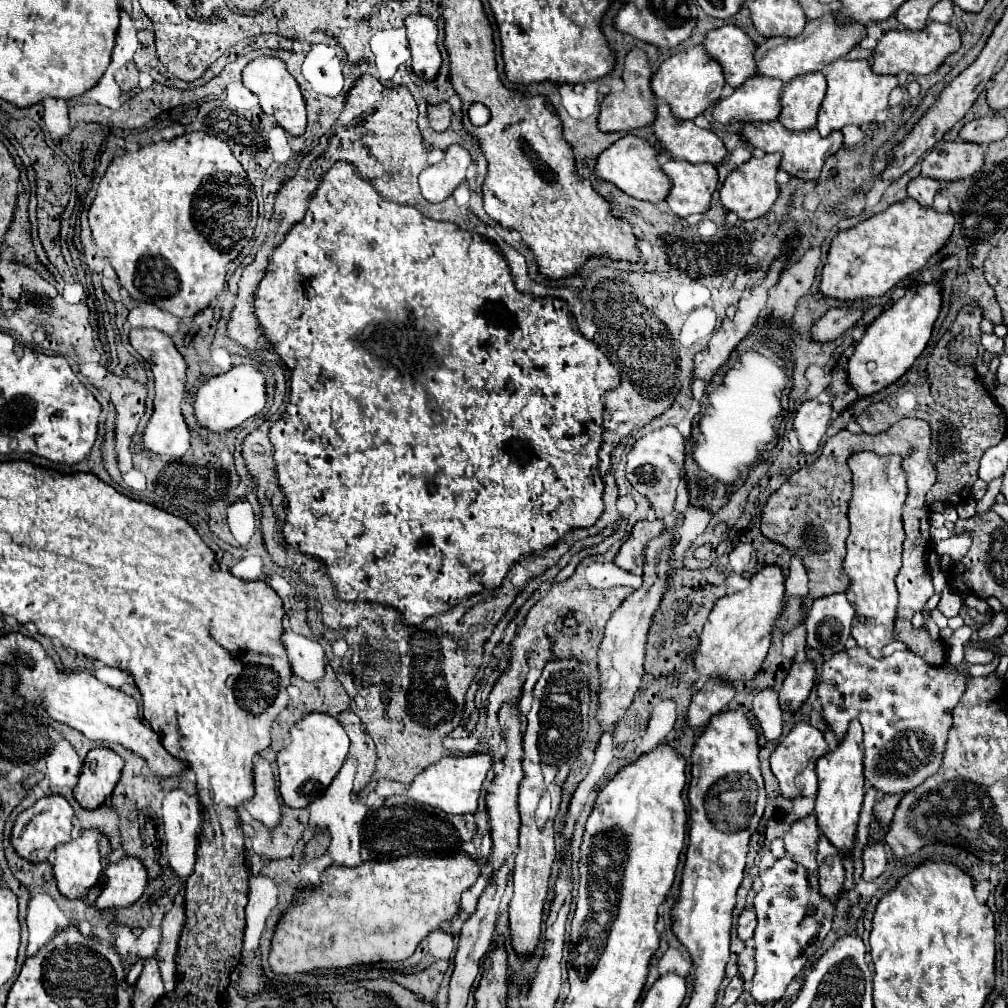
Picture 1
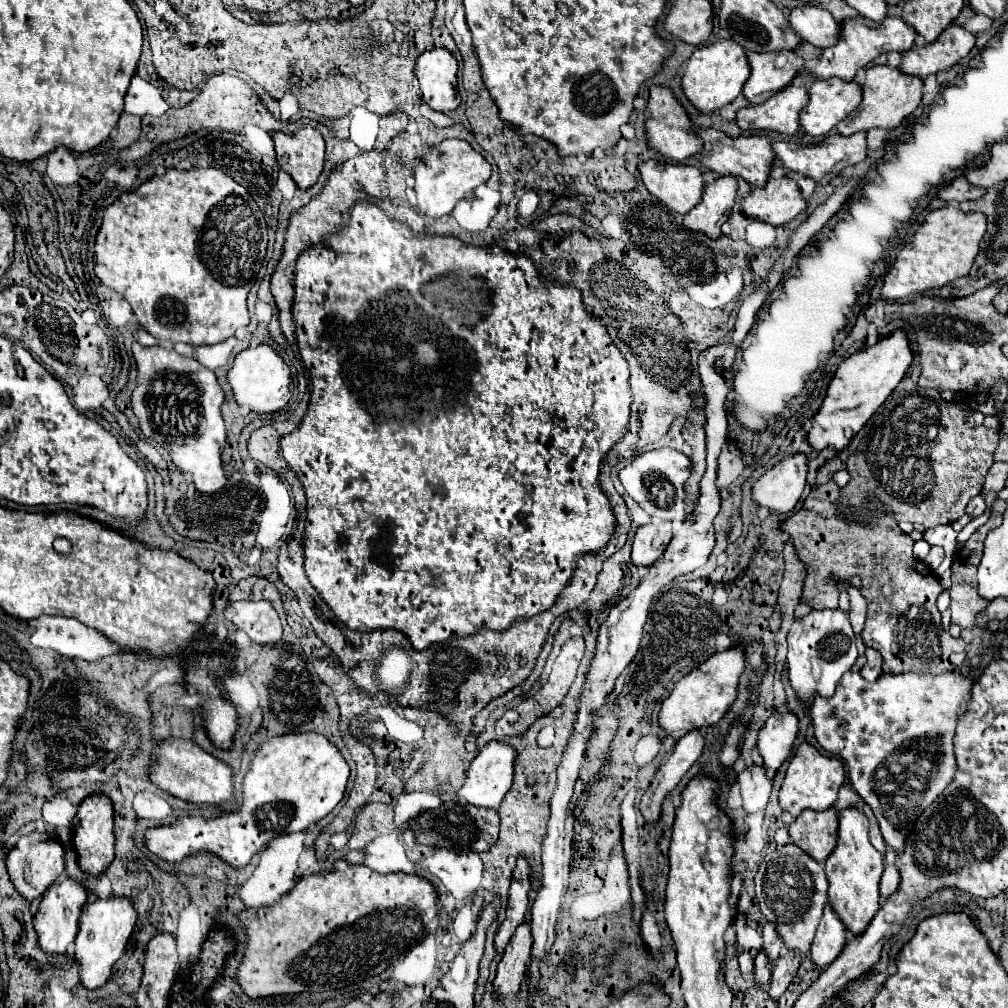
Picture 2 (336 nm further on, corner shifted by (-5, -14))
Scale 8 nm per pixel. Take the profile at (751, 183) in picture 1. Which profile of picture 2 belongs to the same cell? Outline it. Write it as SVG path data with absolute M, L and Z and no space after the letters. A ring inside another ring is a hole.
M785 176L769 178L763 188L753 188L751 194L743 198L741 208L749 218L781 226L801 214L807 208L807 200L801 196L797 182Z

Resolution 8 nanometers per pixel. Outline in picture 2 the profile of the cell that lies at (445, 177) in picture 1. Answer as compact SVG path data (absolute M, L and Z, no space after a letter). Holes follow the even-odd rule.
M449 138L431 148L429 154L421 158L421 164L413 170L413 192L417 196L417 210L431 218L441 218L451 214L455 204L473 188L487 182L491 176L491 164L473 150L465 140Z

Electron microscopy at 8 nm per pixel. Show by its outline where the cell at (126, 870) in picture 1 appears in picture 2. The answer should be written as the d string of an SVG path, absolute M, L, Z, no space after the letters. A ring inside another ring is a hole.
M109 898L97 900L83 908L79 920L79 932L75 938L75 962L79 964L79 982L83 988L101 988L111 978L113 964L123 956L129 936L133 932L137 920L137 912L131 900L125 898Z

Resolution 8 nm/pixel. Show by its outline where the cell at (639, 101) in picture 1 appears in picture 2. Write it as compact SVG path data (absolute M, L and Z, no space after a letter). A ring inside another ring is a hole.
M651 86L649 90L649 104L647 104L647 140L649 144L661 152L663 156L683 162L689 156L697 154L703 150L703 140L697 136L697 128L691 122L691 118L687 116L685 108L677 102L677 98L673 96L673 92L667 86Z

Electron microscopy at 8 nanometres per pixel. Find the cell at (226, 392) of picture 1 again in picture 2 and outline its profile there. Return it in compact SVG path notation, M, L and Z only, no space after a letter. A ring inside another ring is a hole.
M259 344L259 346L251 346L243 352L239 352L233 360L233 366L229 370L227 376L233 392L235 392L235 400L239 406L249 408L251 412L257 414L271 414L281 410L289 398L291 398L291 372L289 366L283 362L283 358L269 346L269 344Z

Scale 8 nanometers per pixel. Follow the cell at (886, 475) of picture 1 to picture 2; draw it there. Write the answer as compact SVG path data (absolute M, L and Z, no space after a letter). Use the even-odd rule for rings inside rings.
M867 648L865 650L865 656L867 656L867 664L861 668L861 676L867 680L867 682L875 682L883 672L881 672L881 654L877 654L873 648Z

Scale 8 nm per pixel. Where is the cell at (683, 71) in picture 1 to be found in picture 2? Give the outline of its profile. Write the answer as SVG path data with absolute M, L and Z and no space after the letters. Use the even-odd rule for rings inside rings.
M731 38L715 40L711 44L697 48L691 54L691 58L687 62L685 76L681 80L681 86L695 108L699 108L701 112L713 112L717 108L727 106L729 102L733 102L741 94L743 84L747 82L749 74L751 74L751 68L747 62L747 50L743 50Z

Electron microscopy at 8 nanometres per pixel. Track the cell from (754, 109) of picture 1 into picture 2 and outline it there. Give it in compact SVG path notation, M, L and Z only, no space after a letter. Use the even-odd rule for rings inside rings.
M789 84L759 106L747 106L737 112L741 130L775 130L795 134L799 130L799 112L809 102L805 86Z

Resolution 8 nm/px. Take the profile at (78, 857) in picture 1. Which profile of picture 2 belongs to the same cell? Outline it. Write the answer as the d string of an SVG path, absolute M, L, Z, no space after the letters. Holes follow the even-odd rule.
M63 878L61 882L55 882L45 894L39 904L37 914L33 916L33 926L39 936L39 946L47 954L65 954L67 946L75 940L77 936L77 924L81 916L83 902L87 898L87 890L83 884L77 884L71 878Z

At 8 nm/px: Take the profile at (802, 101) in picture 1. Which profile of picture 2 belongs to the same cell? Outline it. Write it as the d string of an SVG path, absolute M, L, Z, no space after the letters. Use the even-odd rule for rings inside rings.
M841 78L815 80L809 88L809 104L801 110L801 126L811 136L827 134L845 120L861 102L861 84Z

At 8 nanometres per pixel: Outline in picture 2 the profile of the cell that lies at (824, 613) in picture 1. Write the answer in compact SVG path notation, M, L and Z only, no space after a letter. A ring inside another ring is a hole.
M813 610L811 614L797 618L787 636L789 654L787 654L787 676L797 692L797 698L803 706L811 706L815 694L819 696L833 696L835 686L843 672L851 670L857 660L857 646L855 634L849 624L849 616L845 610Z

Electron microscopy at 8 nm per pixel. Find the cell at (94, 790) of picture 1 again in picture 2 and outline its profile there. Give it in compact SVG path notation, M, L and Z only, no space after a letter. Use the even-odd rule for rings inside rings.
M107 796L85 798L79 804L79 810L75 814L75 828L73 828L73 848L77 852L79 868L85 874L91 874L91 876L103 874L115 858L113 846L115 846L115 836L113 836L113 806L111 806L111 800Z

